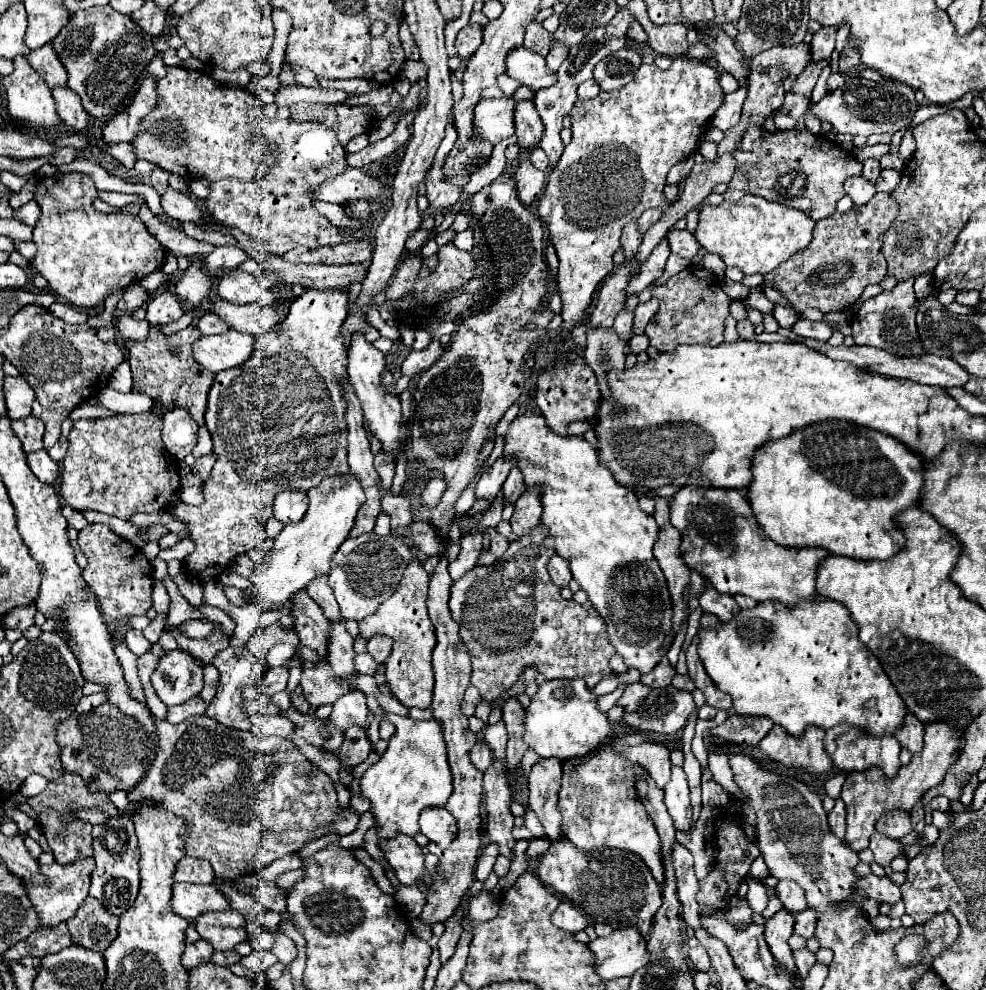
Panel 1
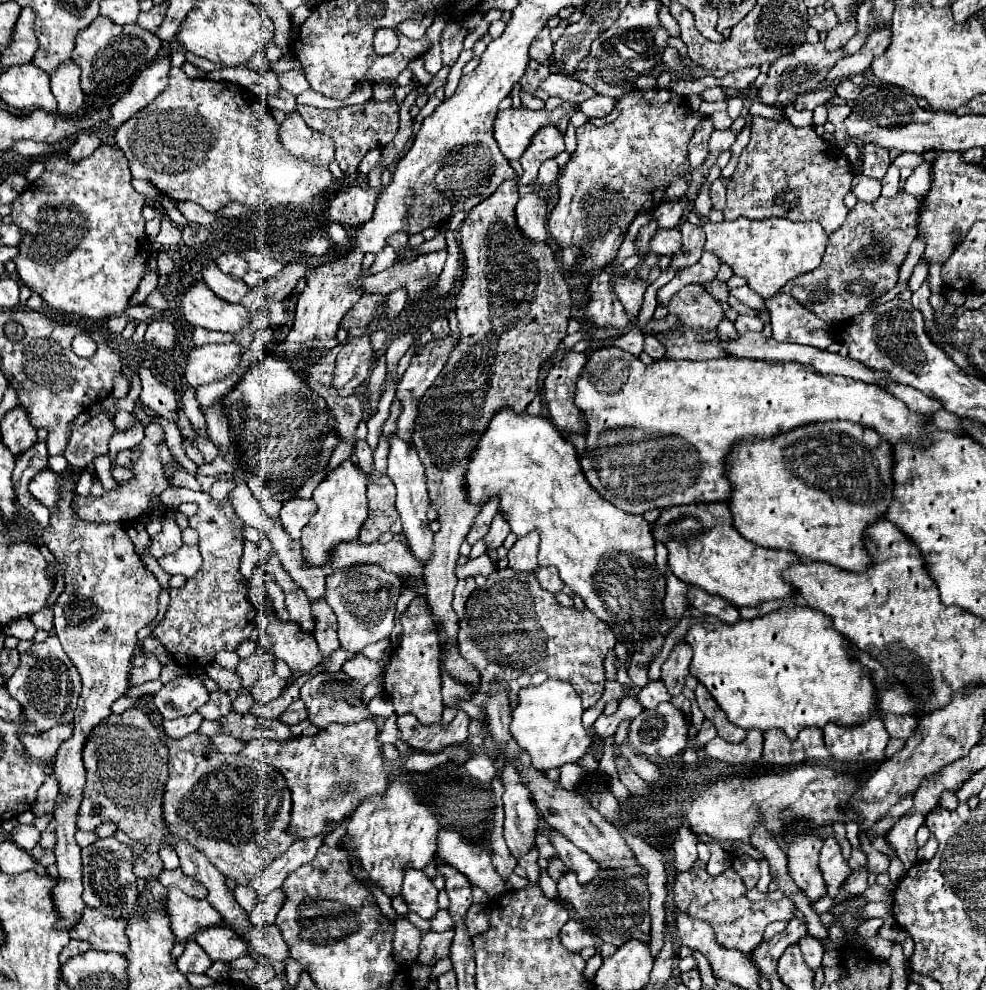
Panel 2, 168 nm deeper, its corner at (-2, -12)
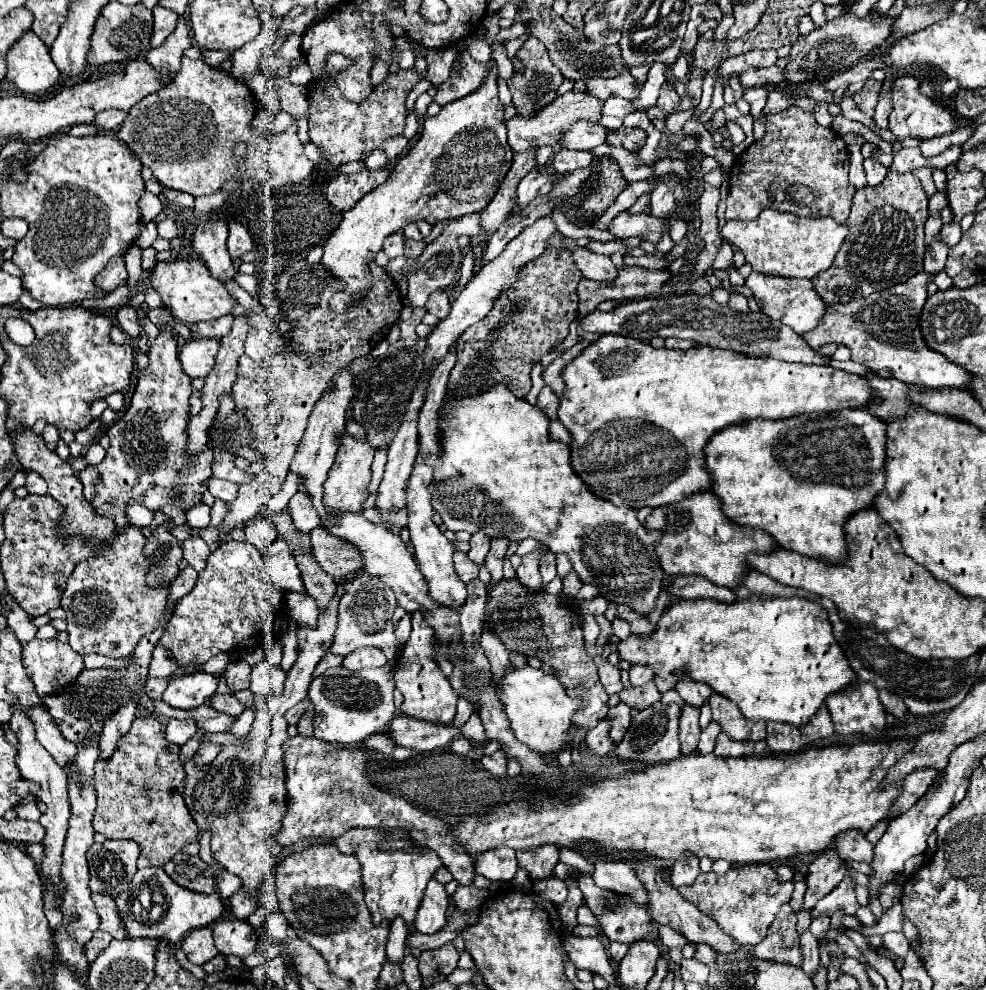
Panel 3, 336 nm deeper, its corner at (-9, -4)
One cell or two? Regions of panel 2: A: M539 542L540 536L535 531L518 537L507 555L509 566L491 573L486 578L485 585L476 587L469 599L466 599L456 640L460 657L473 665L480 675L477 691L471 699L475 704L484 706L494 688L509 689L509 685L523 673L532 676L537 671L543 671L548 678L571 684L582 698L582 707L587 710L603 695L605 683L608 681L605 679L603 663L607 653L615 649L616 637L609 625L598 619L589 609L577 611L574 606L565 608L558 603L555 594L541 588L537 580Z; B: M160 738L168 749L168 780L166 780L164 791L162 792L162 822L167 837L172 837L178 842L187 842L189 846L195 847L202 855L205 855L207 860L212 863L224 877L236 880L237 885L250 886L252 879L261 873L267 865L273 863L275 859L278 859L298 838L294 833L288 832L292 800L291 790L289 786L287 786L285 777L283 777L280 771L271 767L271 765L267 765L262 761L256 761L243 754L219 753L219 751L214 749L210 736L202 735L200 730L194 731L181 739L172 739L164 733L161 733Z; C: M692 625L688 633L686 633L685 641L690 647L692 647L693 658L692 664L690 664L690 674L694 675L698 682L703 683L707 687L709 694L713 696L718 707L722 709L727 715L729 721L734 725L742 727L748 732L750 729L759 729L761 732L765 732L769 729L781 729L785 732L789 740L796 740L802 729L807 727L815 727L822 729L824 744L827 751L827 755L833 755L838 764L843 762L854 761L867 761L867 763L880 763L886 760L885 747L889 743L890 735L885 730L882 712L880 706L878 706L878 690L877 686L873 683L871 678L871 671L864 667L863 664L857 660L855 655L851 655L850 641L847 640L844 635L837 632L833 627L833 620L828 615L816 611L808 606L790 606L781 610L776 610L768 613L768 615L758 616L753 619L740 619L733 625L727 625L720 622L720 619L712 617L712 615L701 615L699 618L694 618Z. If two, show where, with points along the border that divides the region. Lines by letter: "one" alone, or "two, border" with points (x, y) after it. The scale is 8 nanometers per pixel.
A: two, border (508, 567), (510, 566), (521, 571), (536, 569)
B: one
C: two, border (880, 717), (876, 715), (867, 722), (854, 726), (840, 726), (828, 723), (822, 729)

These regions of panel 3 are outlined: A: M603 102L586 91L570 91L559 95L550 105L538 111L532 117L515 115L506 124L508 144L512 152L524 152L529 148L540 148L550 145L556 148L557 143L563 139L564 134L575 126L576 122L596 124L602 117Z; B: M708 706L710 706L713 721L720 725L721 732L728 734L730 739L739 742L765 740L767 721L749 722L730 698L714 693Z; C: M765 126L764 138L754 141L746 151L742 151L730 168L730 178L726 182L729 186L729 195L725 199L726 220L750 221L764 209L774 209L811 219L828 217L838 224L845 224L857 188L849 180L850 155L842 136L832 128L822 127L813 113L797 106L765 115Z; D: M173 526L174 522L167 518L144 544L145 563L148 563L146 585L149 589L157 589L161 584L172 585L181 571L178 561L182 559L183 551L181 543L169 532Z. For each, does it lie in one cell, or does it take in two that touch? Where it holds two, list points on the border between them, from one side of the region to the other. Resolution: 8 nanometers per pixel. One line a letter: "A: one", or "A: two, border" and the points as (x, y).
A: one
B: one
C: one
D: one

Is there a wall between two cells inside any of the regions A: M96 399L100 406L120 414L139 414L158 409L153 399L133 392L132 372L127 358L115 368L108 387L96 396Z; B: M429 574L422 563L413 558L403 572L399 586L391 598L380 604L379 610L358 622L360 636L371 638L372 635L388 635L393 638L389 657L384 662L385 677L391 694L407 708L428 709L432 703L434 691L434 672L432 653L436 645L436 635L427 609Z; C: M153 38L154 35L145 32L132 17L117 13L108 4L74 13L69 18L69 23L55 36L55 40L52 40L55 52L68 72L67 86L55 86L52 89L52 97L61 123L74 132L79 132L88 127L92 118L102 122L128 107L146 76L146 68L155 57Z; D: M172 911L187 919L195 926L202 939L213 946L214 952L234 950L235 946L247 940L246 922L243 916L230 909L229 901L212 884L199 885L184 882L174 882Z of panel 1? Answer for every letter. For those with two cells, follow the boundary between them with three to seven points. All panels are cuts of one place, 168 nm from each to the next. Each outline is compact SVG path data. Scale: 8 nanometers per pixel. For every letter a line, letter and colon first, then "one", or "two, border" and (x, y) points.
A: two, border (108, 385), (110, 388), (120, 392), (132, 392)
B: one
C: two, border (67, 86), (78, 96), (84, 111), (91, 118)
D: two, border (229, 909), (203, 912), (192, 922)

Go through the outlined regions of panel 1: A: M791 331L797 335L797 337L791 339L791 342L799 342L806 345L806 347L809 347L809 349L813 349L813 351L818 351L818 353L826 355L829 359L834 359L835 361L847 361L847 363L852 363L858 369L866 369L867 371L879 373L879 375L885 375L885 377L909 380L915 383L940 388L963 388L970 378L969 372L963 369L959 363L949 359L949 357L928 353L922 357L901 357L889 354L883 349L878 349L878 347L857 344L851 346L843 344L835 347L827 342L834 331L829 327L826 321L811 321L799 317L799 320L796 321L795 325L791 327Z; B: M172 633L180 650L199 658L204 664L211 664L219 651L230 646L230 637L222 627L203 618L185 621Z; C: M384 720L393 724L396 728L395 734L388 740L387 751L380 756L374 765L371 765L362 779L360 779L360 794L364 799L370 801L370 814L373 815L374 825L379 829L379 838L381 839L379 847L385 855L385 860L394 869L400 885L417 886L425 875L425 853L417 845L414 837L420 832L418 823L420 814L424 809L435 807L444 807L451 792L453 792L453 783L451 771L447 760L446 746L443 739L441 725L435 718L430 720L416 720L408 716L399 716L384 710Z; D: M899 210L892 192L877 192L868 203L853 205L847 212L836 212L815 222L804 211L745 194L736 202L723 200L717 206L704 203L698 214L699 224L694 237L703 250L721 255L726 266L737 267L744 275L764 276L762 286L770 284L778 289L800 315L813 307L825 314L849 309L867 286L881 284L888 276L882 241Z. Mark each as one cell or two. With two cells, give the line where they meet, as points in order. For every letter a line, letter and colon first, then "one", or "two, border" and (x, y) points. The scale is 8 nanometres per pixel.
A: two, border (797, 336), (817, 338), (826, 342)
B: two, border (215, 625), (211, 633), (199, 639), (177, 629)
C: two, border (413, 838), (407, 834), (398, 833), (393, 838), (381, 840)
D: two, border (816, 222), (812, 228), (812, 238), (808, 244), (779, 263), (764, 276)

